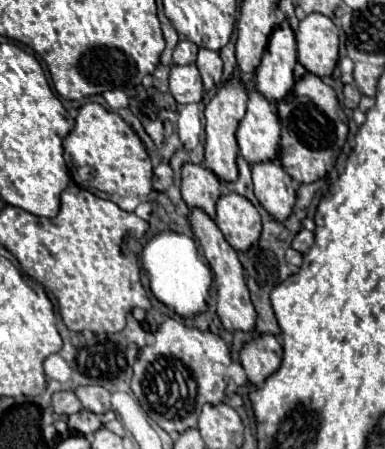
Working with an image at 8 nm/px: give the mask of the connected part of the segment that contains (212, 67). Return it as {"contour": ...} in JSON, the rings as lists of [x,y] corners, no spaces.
{"contour":[[[200,49],[198,51],[198,59],[196,59],[196,67],[200,69],[200,75],[202,75],[206,91],[214,89],[222,81],[222,67],[224,67],[224,63],[222,63],[218,51]]]}

